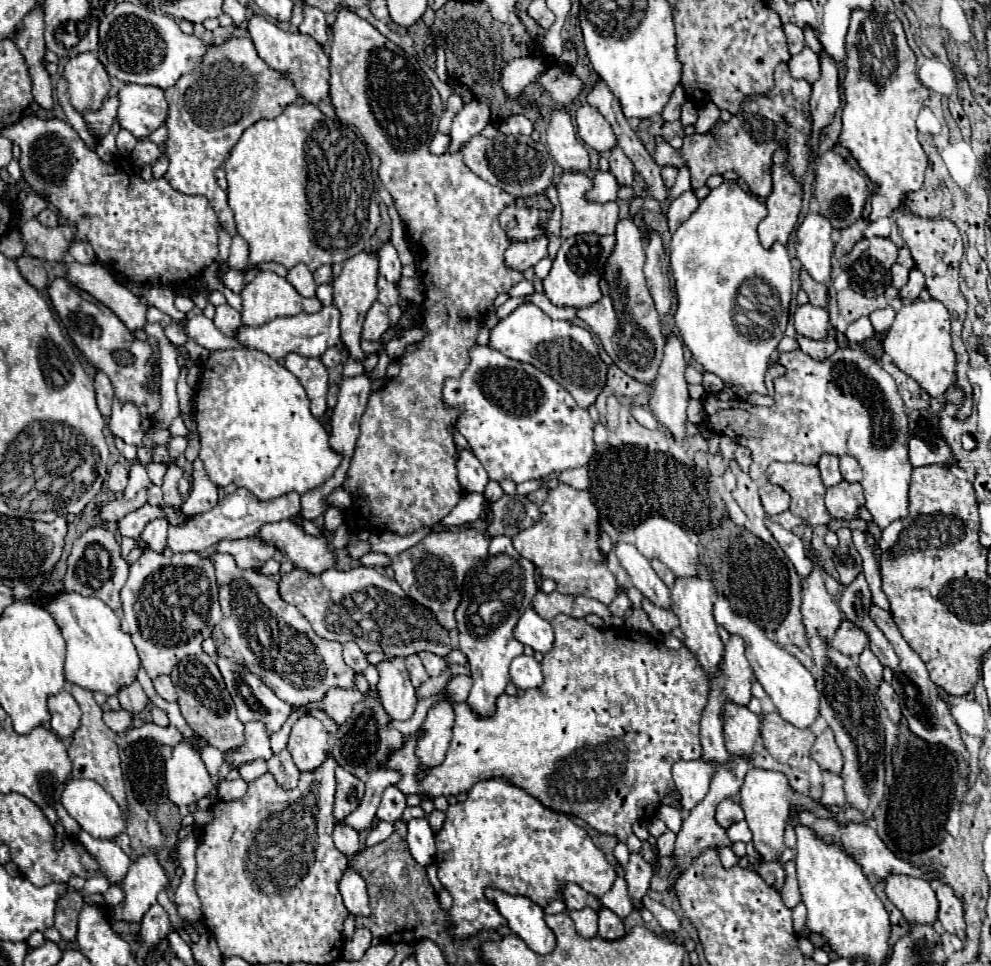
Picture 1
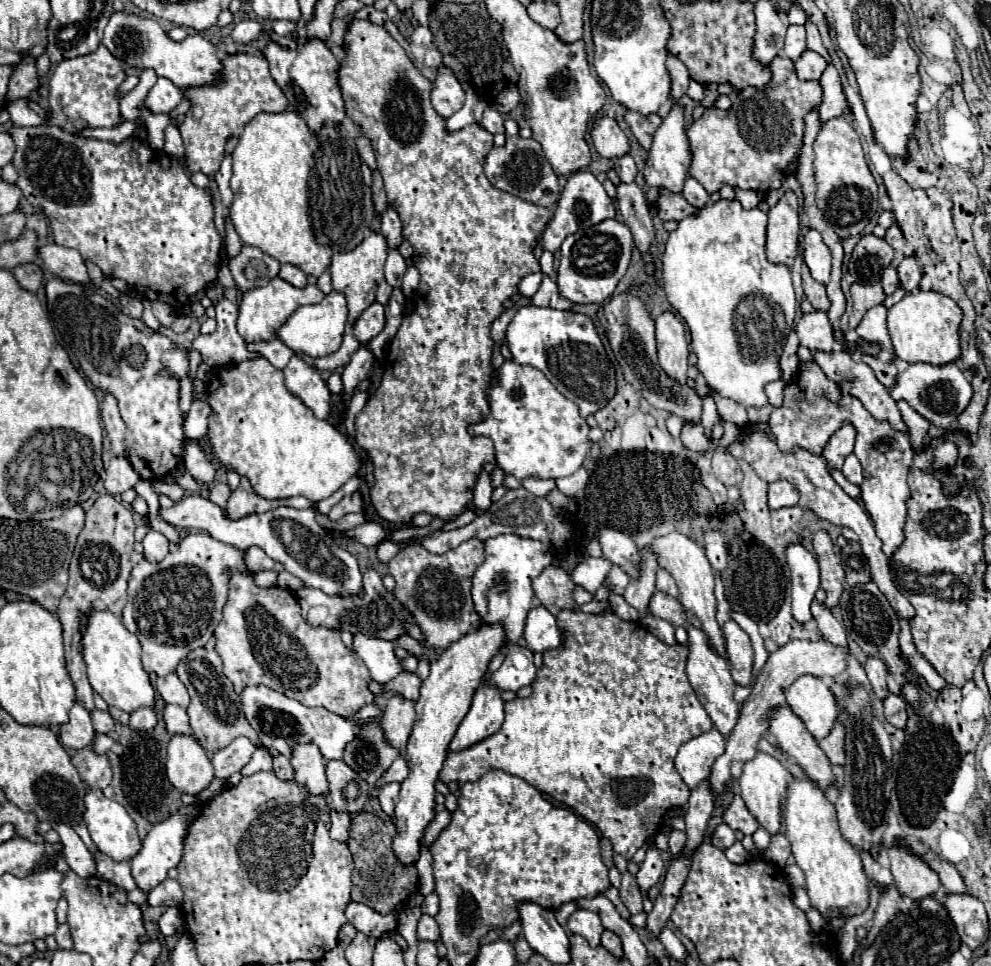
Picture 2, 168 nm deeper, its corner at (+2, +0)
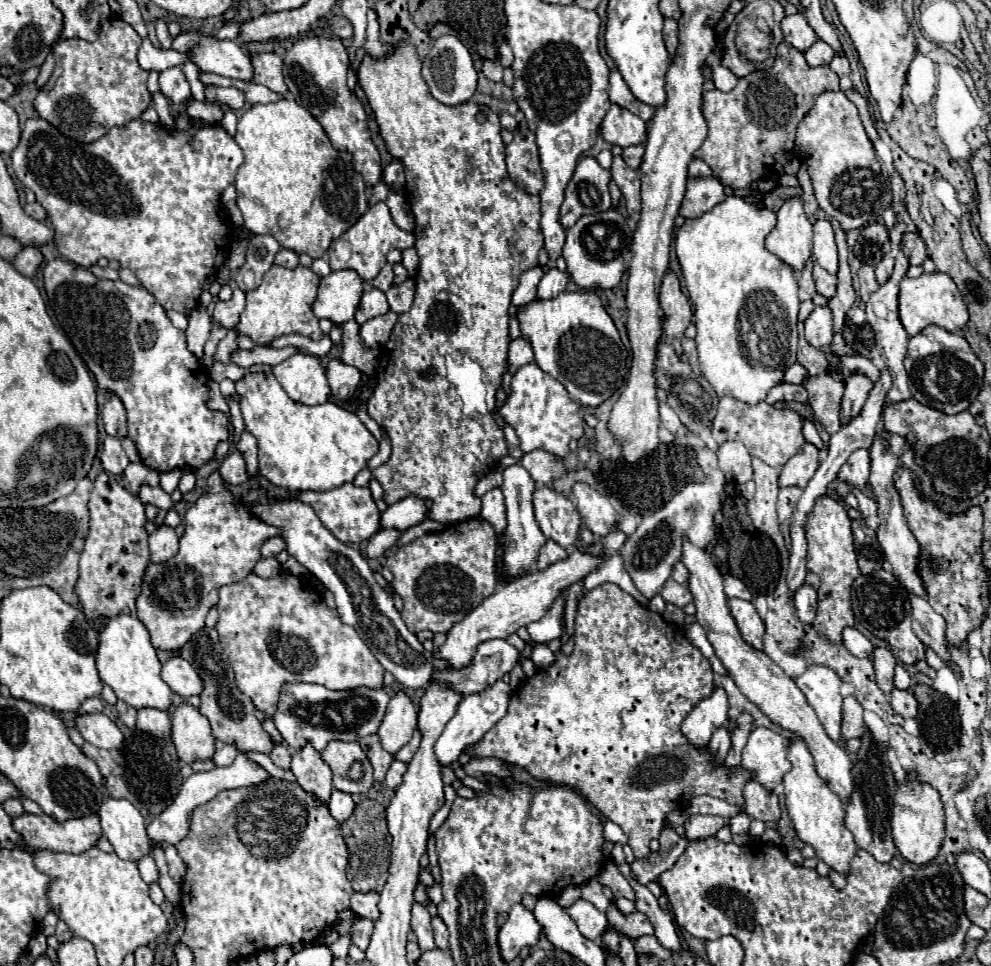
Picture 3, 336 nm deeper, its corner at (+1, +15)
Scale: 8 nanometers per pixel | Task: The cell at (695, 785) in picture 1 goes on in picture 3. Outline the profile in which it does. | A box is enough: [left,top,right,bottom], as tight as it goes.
[682,687,728,747]

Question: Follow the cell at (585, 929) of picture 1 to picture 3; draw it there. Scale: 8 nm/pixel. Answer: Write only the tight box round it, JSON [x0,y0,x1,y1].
[566,899,608,941]

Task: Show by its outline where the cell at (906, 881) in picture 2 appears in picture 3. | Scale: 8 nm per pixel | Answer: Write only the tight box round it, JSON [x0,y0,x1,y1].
[892,771,946,865]

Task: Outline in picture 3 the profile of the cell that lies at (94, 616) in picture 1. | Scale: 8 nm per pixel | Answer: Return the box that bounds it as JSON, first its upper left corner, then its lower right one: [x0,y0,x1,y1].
[96,615,172,711]

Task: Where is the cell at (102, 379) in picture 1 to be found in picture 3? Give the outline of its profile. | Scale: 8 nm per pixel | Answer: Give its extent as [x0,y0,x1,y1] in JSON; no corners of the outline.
[102,397,126,439]

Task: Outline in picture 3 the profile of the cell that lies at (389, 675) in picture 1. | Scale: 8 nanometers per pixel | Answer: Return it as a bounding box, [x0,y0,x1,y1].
[378,693,418,755]

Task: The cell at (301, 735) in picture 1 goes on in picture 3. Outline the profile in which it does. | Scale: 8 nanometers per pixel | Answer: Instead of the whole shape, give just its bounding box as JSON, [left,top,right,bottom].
[292,745,332,805]

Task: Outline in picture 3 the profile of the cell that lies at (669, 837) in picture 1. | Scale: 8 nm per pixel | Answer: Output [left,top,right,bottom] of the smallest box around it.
[684,815,728,839]

